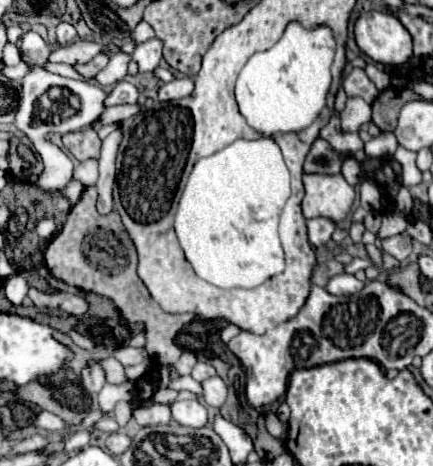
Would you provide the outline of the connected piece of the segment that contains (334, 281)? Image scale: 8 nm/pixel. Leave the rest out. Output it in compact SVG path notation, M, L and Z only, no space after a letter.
M348 273L334 275L326 285L328 293L332 293L332 295L352 295L352 293L358 293L362 287L364 287L364 283Z

